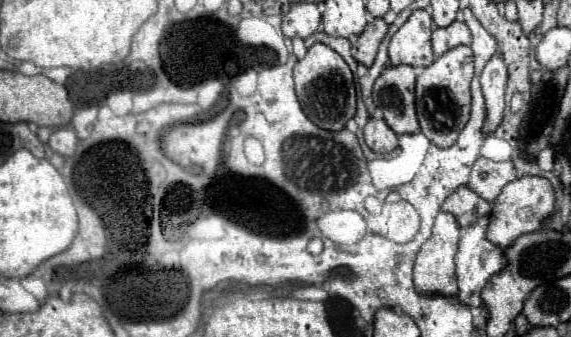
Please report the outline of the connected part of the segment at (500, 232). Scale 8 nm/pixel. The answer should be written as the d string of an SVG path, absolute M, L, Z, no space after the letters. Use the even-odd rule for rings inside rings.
M526 176L526 178L518 178L514 182L510 182L500 196L494 200L492 204L492 212L490 212L490 224L486 230L486 238L500 246L500 248L508 248L518 236L526 234L526 232L534 232L540 228L542 220L548 218L552 214L554 208L554 192L552 186L548 184L546 178L538 178L538 176ZM520 208L530 208L532 210L532 218L530 220L520 220L518 218L518 210Z

